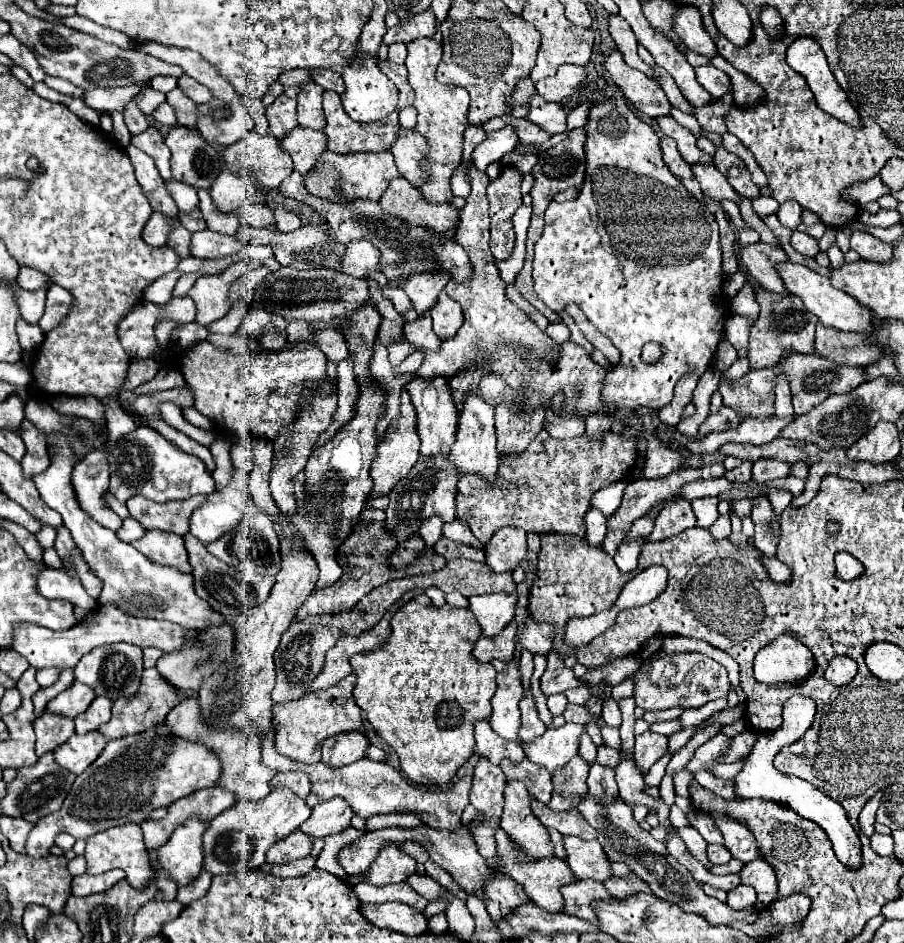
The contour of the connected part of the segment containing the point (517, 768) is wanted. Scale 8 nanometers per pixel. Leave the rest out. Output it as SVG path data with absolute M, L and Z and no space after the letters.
M527 758L519 764L503 760L499 766L505 772L509 782L511 780L523 782L535 800L539 800L541 804L549 804L551 792L553 792L553 782L551 782L551 774L545 768L529 762Z

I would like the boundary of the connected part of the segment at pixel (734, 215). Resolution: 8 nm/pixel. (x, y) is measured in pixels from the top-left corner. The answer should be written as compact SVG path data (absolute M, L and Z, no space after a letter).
M723 200L723 202L721 202L721 206L723 206L723 210L727 212L729 220L735 224L735 228L749 228L749 226L743 222L743 218L741 218L741 214L739 214L739 208L737 208L737 204L735 204L735 202Z

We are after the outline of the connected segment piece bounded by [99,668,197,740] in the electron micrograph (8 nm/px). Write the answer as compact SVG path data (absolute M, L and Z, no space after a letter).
M147 668L143 670L143 678L141 678L141 686L139 686L139 694L131 696L131 698L119 698L113 704L111 710L111 720L107 724L103 724L99 728L99 732L103 736L107 736L107 740L115 740L115 738L125 738L131 734L139 734L147 728L159 726L165 722L165 716L169 714L171 708L175 708L179 702L183 702L185 698L193 698L197 696L197 692L181 692L175 686L171 686L159 672L157 668Z

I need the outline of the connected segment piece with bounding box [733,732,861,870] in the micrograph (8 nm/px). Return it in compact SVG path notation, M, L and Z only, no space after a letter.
M775 732L768 734L759 734L757 744L753 746L751 754L747 756L741 772L735 776L736 794L744 799L763 798L773 800L791 808L797 808L797 812L807 818L813 820L815 824L819 824L821 828L829 836L833 850L838 860L848 868L853 870L859 868L861 864L861 842L857 832L853 830L851 822L847 820L847 814L843 810L843 806L835 800L831 800L829 796L825 796L823 792L819 792L815 786L811 786L809 782L797 778L797 776L785 776L779 770L775 770L773 766L773 756L775 756Z

